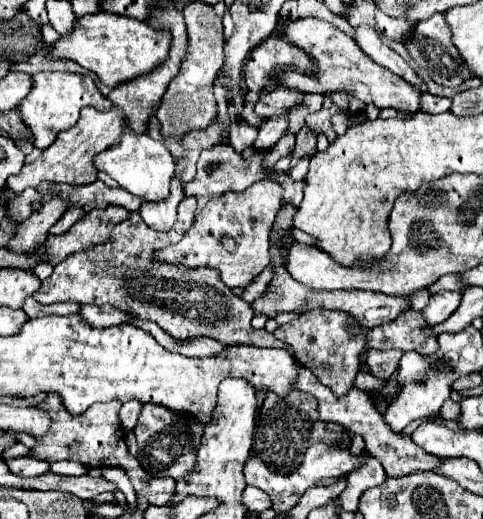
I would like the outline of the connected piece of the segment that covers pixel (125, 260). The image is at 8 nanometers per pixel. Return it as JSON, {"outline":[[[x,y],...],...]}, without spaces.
{"outline":[[[185,197],[179,203],[179,219],[177,219],[175,227],[167,233],[155,233],[153,229],[143,225],[143,219],[137,213],[131,213],[127,221],[119,223],[113,229],[111,241],[87,249],[87,253],[75,253],[75,255],[67,257],[65,261],[61,261],[59,265],[55,265],[53,275],[47,281],[43,281],[39,291],[33,295],[35,301],[39,301],[41,305],[75,301],[81,305],[99,305],[99,307],[113,305],[117,309],[131,309],[131,313],[135,313],[139,319],[155,321],[165,333],[169,333],[175,339],[205,335],[205,337],[217,339],[225,345],[255,345],[255,347],[283,347],[283,349],[287,349],[287,345],[283,345],[273,333],[269,333],[265,329],[257,331],[251,327],[251,319],[253,319],[251,305],[245,303],[241,297],[237,297],[227,285],[223,285],[217,269],[205,269],[205,267],[187,269],[185,265],[167,265],[167,263],[153,265],[151,255],[155,249],[163,249],[171,243],[181,241],[183,235],[189,231],[189,227],[193,225],[195,207],[197,207],[195,197]]]}

